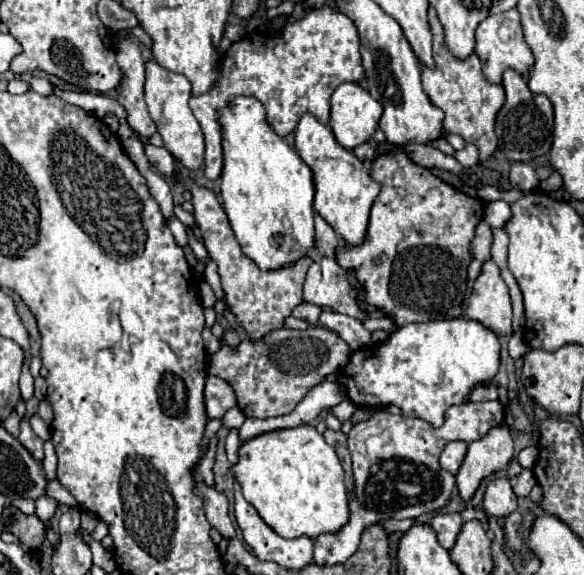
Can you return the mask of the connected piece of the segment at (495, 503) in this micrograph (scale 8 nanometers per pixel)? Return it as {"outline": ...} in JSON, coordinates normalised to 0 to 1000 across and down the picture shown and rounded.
{"outline":[[[849,831],[836,838],[825,880],[839,897],[849,901],[866,901],[884,887],[884,859],[877,856],[870,831]]]}

